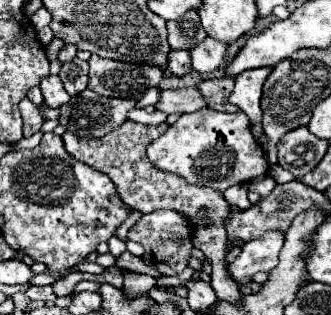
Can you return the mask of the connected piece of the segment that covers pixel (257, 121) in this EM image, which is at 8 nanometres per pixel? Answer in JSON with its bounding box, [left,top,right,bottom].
[229,67,273,137]

